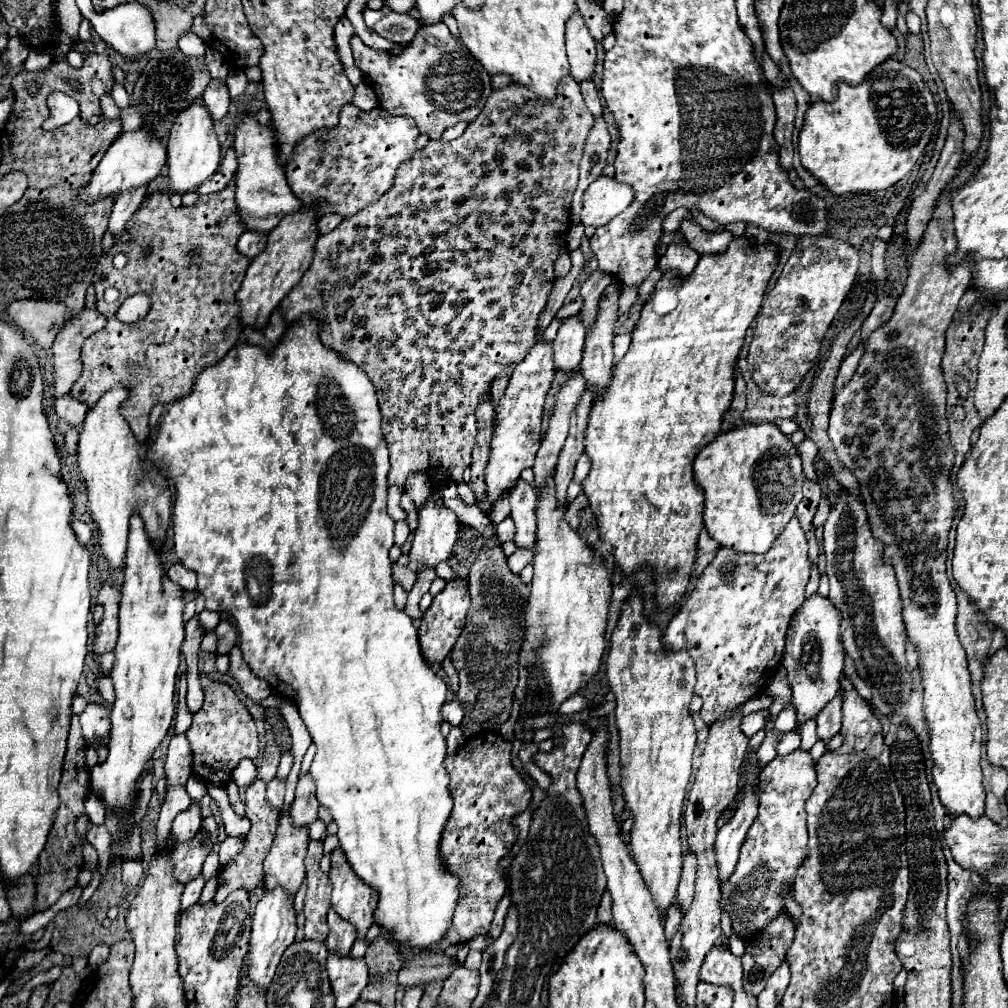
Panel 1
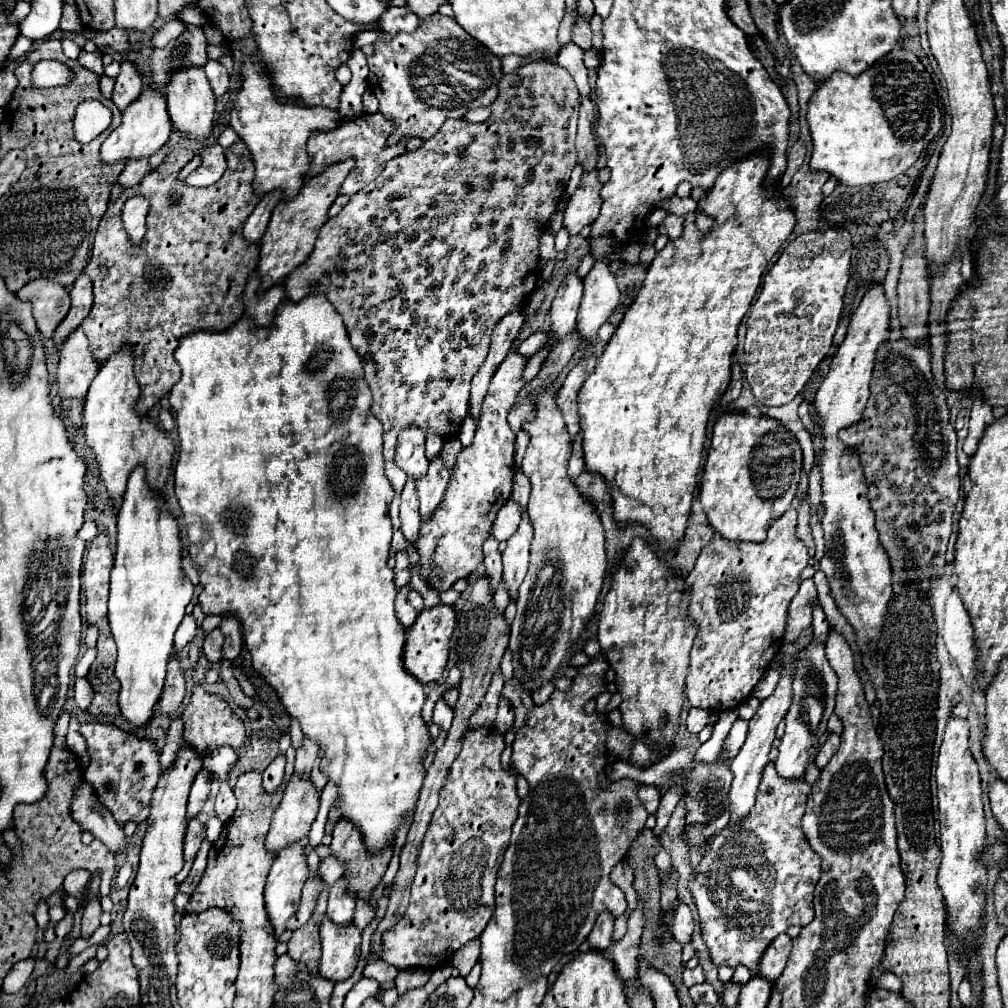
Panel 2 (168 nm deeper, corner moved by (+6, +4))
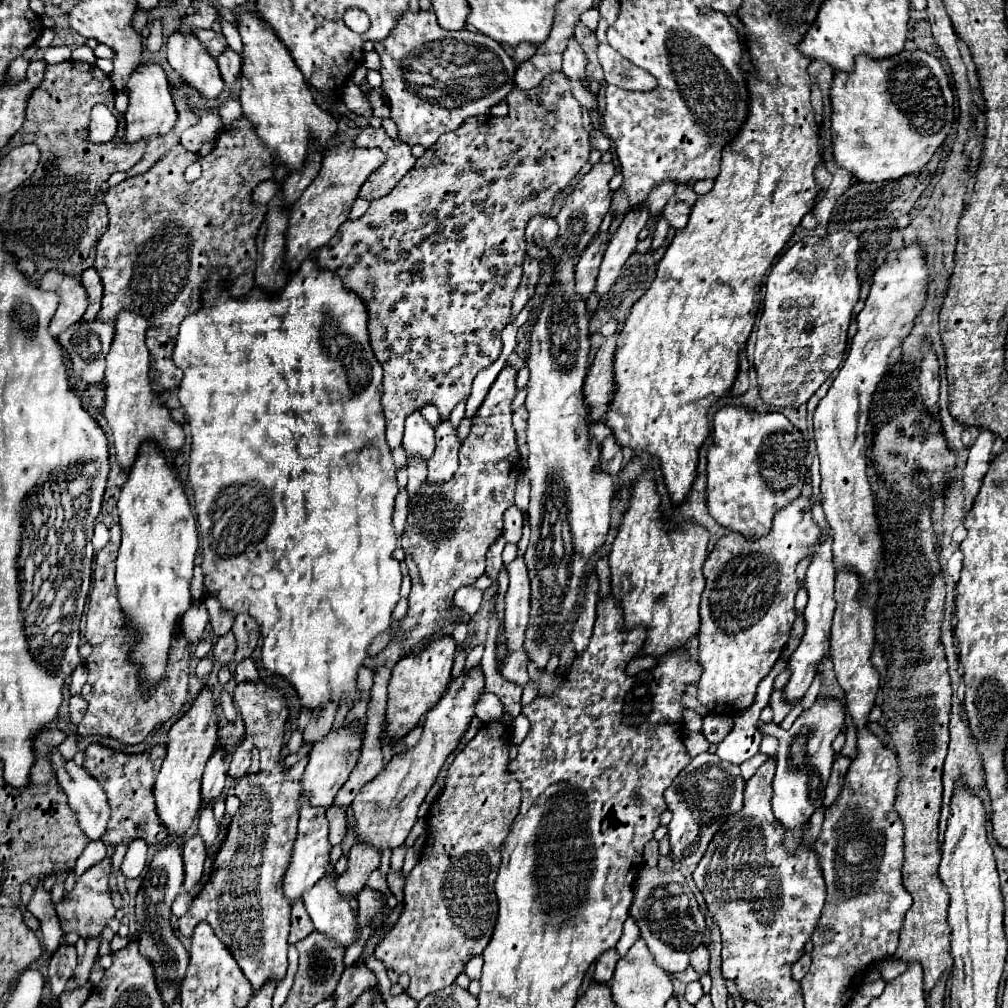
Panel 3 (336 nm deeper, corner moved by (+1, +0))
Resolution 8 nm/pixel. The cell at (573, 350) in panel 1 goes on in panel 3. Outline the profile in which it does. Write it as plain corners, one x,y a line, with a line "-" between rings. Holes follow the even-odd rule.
609,233
595,237
589,247
585,249
585,253
581,255
577,267
575,267
575,293
585,301
593,287
595,287
595,279
597,279
597,271
599,271
599,263
603,259
603,251
607,245

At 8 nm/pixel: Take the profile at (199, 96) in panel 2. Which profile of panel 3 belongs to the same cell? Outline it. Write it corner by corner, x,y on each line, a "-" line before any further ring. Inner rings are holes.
175,31
167,43
167,61
177,75
207,101
217,99
225,87
215,59
205,51
197,37

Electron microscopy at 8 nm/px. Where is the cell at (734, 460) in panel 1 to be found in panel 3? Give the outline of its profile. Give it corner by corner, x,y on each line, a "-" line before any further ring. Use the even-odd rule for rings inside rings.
723,407
713,419
713,445
707,453
707,509
729,531
759,539
771,531
773,515
801,495
807,449
799,429
783,413
757,413

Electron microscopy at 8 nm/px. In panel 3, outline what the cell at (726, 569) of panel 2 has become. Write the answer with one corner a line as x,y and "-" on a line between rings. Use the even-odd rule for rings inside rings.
799,497
779,513
775,513
771,533
751,541
739,533
723,535
715,549
709,553
703,575
707,579
701,597
701,629
699,629
699,665
703,667
701,679
697,683
697,701
715,713
735,715
747,709
757,691
757,683
771,671
779,659
789,631
795,621
795,593
797,593
797,563
807,555
807,551
819,539
819,527
811,517
811,501

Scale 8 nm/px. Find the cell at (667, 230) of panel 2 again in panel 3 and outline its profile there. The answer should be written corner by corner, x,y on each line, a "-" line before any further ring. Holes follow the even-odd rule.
669,199
669,203
663,209
663,217
667,219
669,227
673,227
673,229
679,231
689,221
689,211
691,211
689,205
683,205
683,203
677,203
675,199

